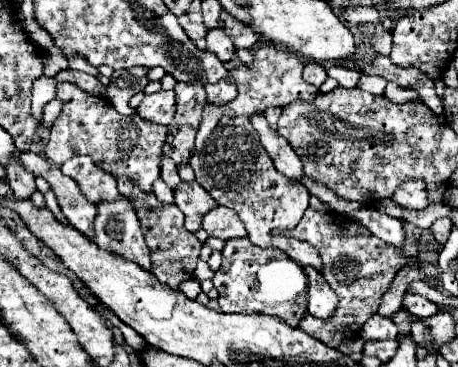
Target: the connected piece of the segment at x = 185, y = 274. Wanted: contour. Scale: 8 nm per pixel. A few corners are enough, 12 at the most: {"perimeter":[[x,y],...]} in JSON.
{"perimeter":[[128,177],[120,193],[138,213],[150,271],[178,289],[194,279],[200,243],[182,211],[140,191]]}

